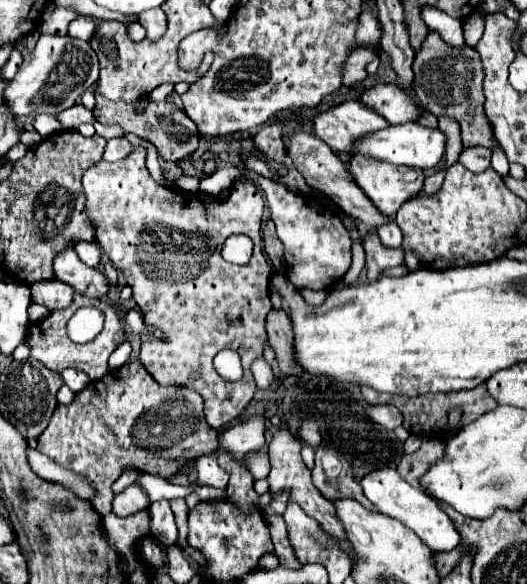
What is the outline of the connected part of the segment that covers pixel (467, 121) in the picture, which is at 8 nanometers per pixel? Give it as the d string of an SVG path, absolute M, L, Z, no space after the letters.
M429 31L423 45L415 53L413 61L413 73L415 73L415 95L419 101L419 107L423 111L433 113L435 117L451 117L461 125L461 137L463 147L471 145L483 145L483 147L497 147L497 139L493 133L493 125L483 109L485 105L485 93L483 93L483 63L479 57L479 51L469 45L451 47L449 43L443 43L441 35L437 31Z

